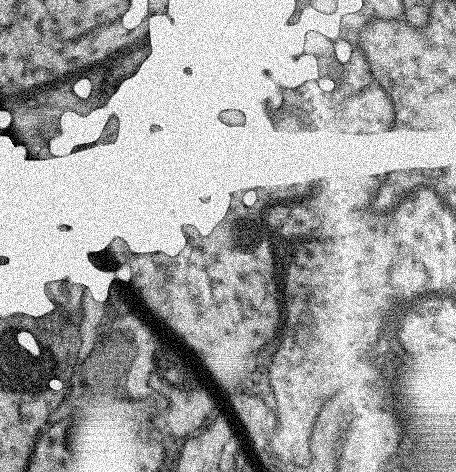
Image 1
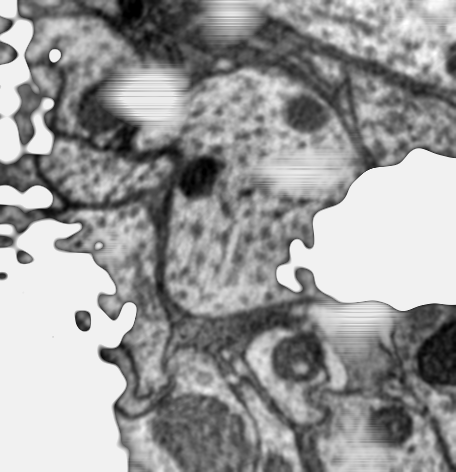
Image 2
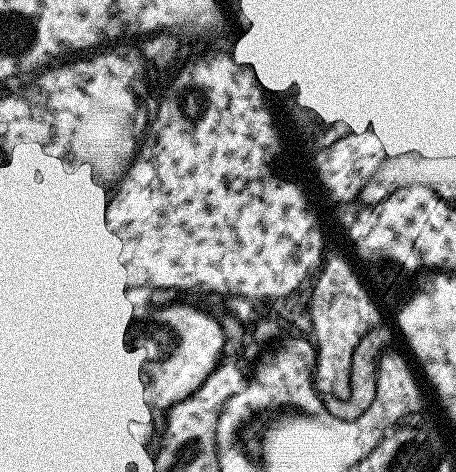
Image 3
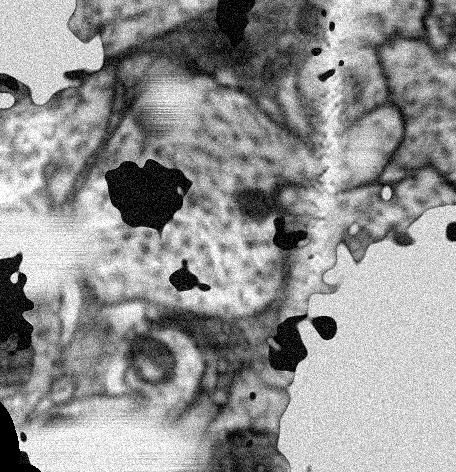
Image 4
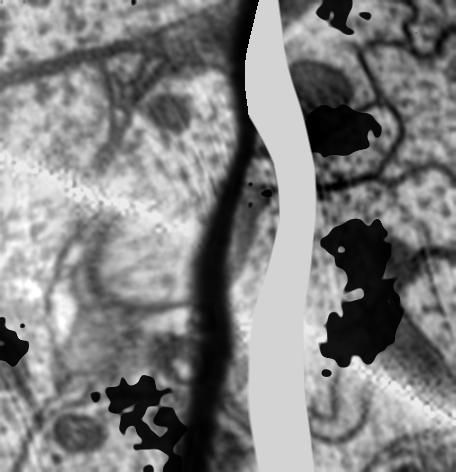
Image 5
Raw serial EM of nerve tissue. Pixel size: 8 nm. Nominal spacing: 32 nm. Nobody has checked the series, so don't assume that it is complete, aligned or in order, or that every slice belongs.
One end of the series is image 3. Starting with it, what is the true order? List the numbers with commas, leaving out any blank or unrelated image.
3, 5, 4, 2, 1

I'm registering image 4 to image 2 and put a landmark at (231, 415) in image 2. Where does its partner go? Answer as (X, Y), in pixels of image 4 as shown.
(222, 441)

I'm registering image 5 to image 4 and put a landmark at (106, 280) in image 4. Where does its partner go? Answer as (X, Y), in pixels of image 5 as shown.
(141, 287)

